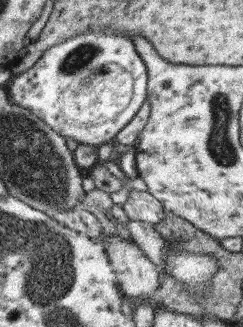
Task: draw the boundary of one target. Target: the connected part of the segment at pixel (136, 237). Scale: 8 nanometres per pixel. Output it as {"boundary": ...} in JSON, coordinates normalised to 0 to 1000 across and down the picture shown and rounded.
{"boundary":[[[531,670],[527,706],[547,737],[576,755],[593,780],[617,792],[634,810],[663,817],[671,792],[671,761],[683,755],[683,734],[658,722],[617,679]]]}

